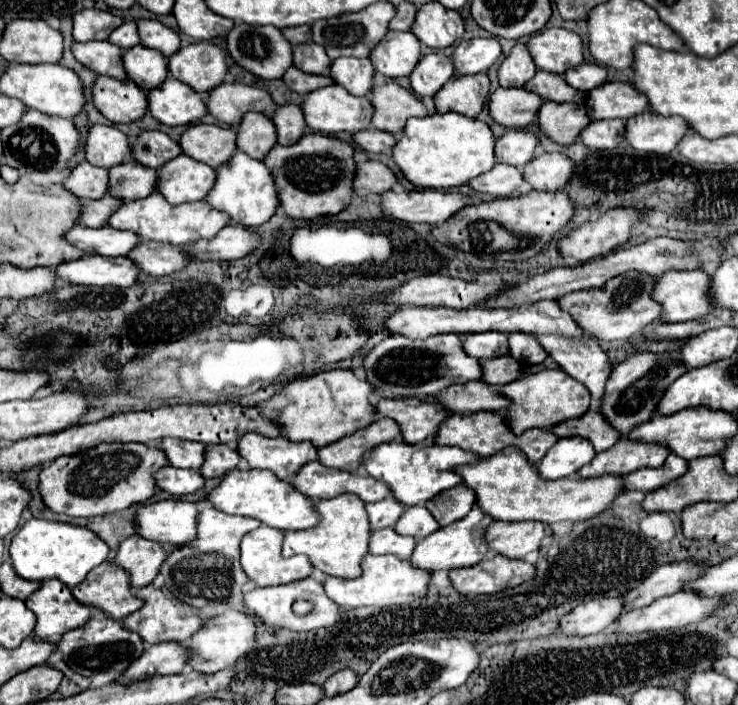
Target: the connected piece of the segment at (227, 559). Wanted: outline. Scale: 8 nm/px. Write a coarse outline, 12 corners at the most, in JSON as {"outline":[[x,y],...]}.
{"outline":[[201,505],[197,537],[161,565],[187,605],[229,603],[247,577],[239,543],[257,519]]}

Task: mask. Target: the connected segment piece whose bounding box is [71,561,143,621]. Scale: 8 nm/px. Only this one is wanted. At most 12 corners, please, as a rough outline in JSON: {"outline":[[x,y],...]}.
{"outline":[[109,561],[73,587],[79,603],[115,621],[143,605],[129,575]]}

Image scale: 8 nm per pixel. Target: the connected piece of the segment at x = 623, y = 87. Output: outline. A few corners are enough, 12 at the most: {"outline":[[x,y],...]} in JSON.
{"outline":[[633,83],[589,91],[591,119],[629,119],[649,105]]}

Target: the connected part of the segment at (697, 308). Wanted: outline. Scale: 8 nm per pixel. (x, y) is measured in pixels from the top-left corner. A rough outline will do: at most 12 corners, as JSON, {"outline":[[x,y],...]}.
{"outline":[[667,271],[655,279],[659,321],[711,313],[709,275]]}

